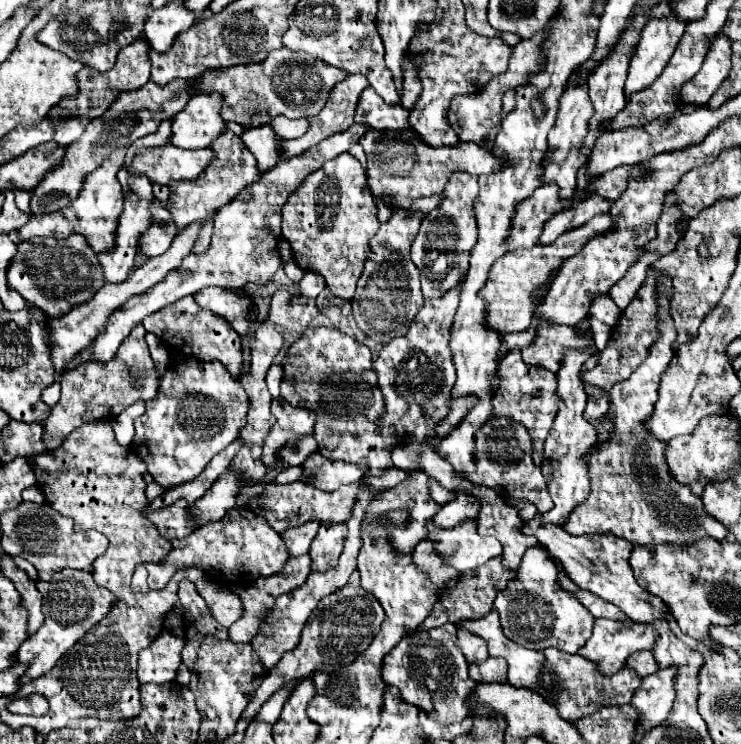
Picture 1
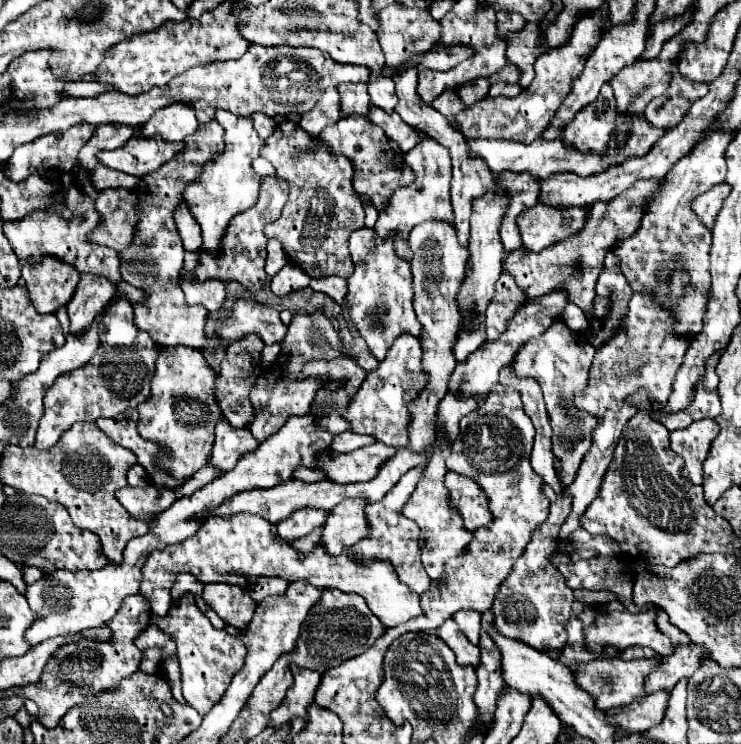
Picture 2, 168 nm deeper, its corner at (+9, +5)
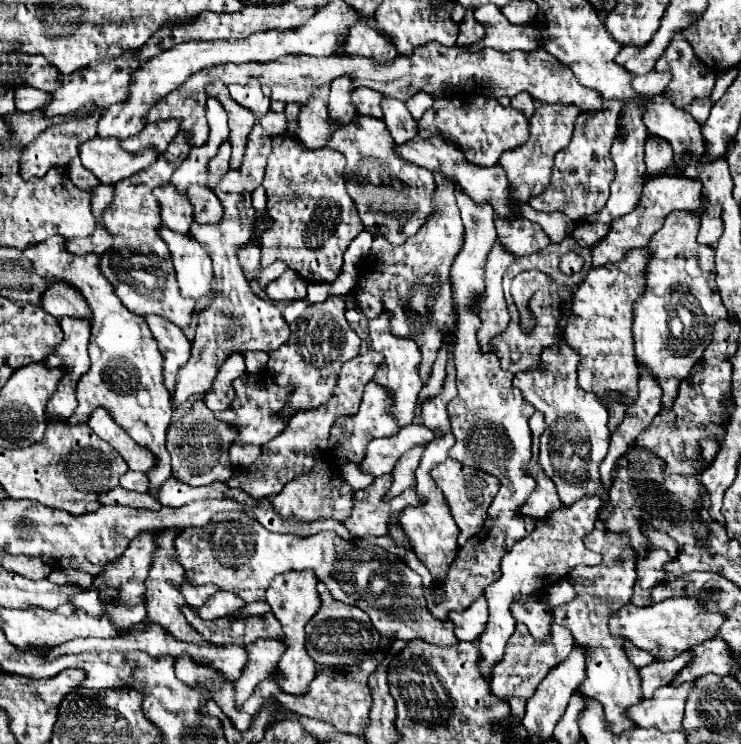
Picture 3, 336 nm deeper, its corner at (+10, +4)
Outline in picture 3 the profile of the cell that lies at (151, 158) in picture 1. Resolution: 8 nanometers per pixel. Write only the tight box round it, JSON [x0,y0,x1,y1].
[79,137,157,185]

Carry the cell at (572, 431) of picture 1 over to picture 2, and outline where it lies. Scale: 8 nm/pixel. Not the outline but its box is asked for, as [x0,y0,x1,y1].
[492,482,574,650]

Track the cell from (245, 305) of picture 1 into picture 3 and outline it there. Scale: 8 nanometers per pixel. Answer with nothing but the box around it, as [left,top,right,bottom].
[159,225,213,299]

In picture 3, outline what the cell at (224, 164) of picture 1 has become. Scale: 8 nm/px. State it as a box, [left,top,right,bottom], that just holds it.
[99,135,195,329]

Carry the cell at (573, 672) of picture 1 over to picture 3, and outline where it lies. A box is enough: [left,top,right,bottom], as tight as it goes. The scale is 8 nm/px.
[639,653,693,697]

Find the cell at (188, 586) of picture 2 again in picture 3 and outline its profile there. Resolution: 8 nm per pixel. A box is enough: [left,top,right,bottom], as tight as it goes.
[181,583,221,607]

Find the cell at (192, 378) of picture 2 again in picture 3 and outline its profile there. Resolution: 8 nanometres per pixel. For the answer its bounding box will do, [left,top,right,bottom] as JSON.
[145,317,191,393]

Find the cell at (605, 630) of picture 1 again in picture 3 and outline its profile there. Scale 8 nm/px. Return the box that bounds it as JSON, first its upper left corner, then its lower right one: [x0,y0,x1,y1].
[609,597,725,657]

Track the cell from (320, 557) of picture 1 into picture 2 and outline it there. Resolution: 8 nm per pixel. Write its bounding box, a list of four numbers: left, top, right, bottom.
[320,500,366,556]

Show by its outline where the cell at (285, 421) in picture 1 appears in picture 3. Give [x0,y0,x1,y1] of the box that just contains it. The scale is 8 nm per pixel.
[267,295,361,417]

